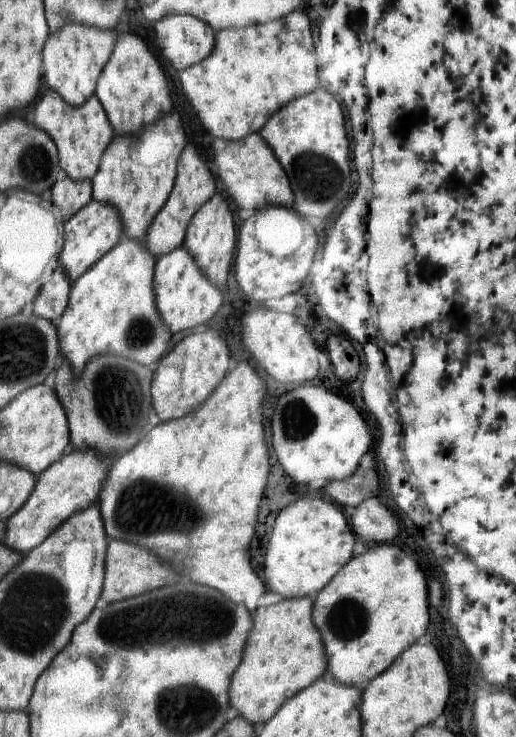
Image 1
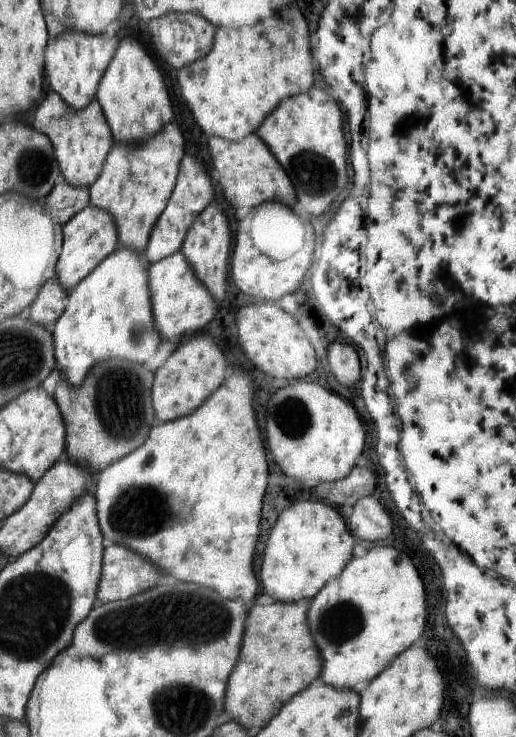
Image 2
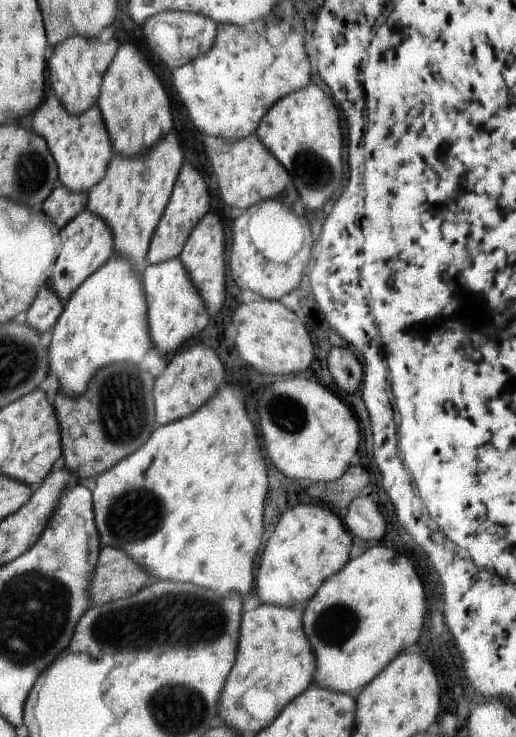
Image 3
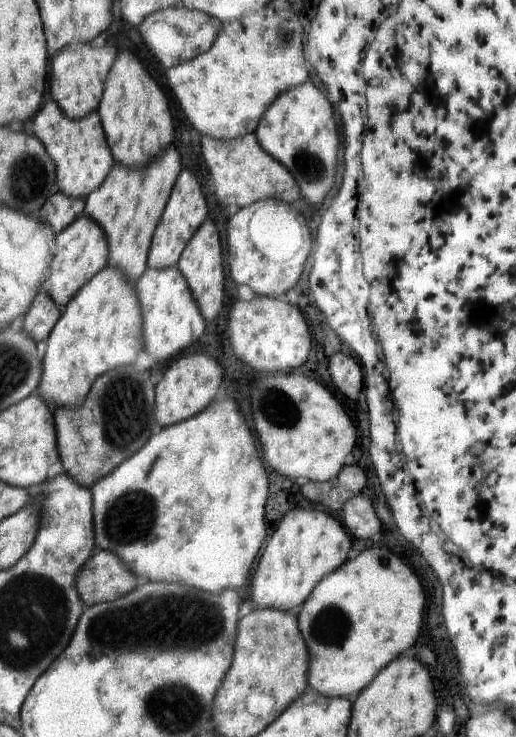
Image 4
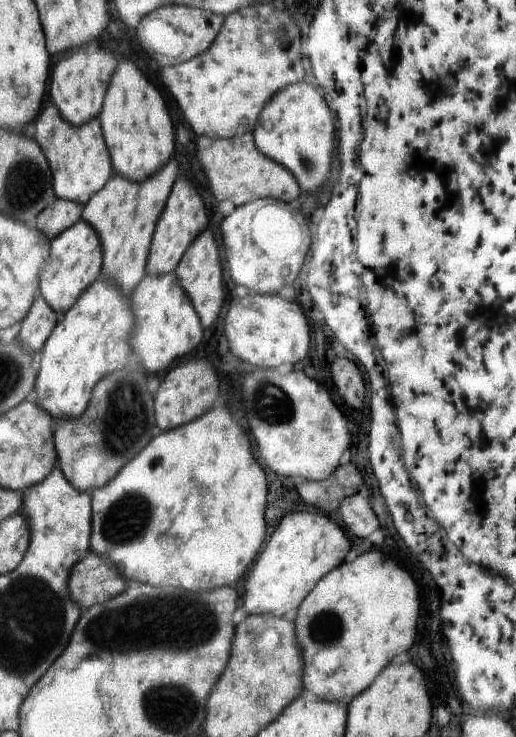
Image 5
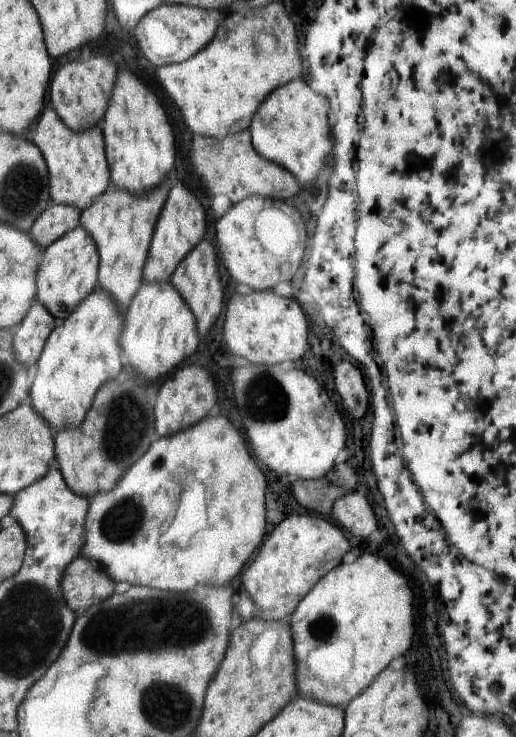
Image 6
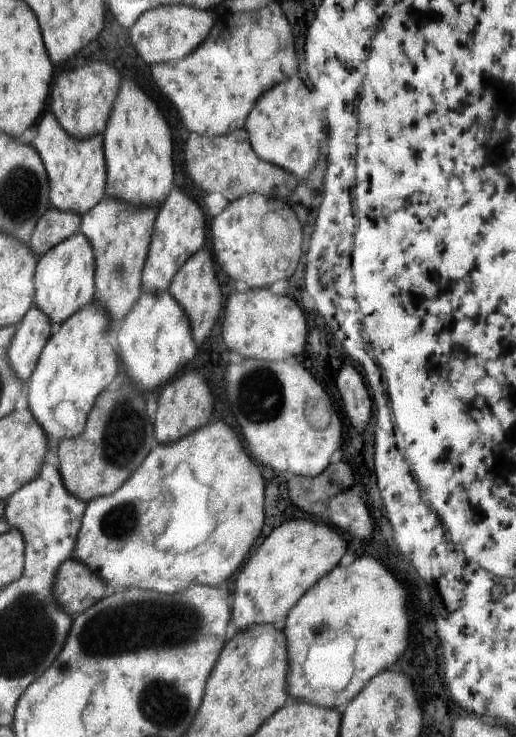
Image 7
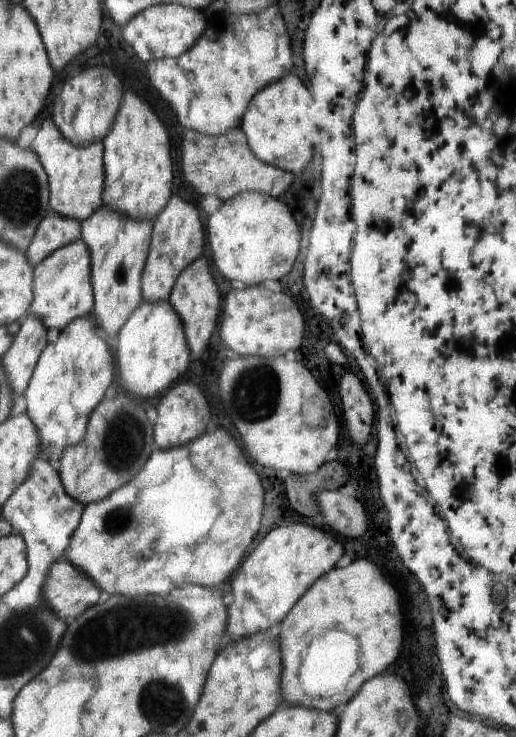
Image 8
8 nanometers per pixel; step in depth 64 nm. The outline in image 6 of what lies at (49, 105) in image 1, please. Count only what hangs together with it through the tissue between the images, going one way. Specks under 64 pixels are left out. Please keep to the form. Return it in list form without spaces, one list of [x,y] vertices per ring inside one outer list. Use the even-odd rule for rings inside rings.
[[[46,108],[36,120],[31,141],[38,146],[48,167],[50,196],[53,203],[74,206],[78,210],[90,208],[94,198],[103,195],[110,185],[110,167],[106,158],[103,130],[100,126],[74,132],[62,124],[54,108]]]

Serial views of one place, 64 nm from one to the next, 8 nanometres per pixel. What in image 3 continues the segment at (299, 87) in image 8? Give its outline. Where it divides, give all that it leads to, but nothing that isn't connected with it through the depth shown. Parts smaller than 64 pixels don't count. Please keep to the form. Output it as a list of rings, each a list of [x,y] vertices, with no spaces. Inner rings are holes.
[[[310,82],[306,88],[288,94],[270,108],[266,118],[260,121],[258,138],[290,174],[306,208],[320,210],[336,192],[344,176],[344,142],[334,102],[314,82]]]

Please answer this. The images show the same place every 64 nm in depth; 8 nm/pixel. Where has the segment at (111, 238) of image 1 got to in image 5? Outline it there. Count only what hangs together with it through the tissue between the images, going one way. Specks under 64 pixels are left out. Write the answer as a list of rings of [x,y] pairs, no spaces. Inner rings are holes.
[[[80,219],[74,226],[51,240],[48,264],[39,278],[39,289],[48,306],[61,317],[74,306],[74,303],[92,286],[102,273],[102,245],[96,230]]]

